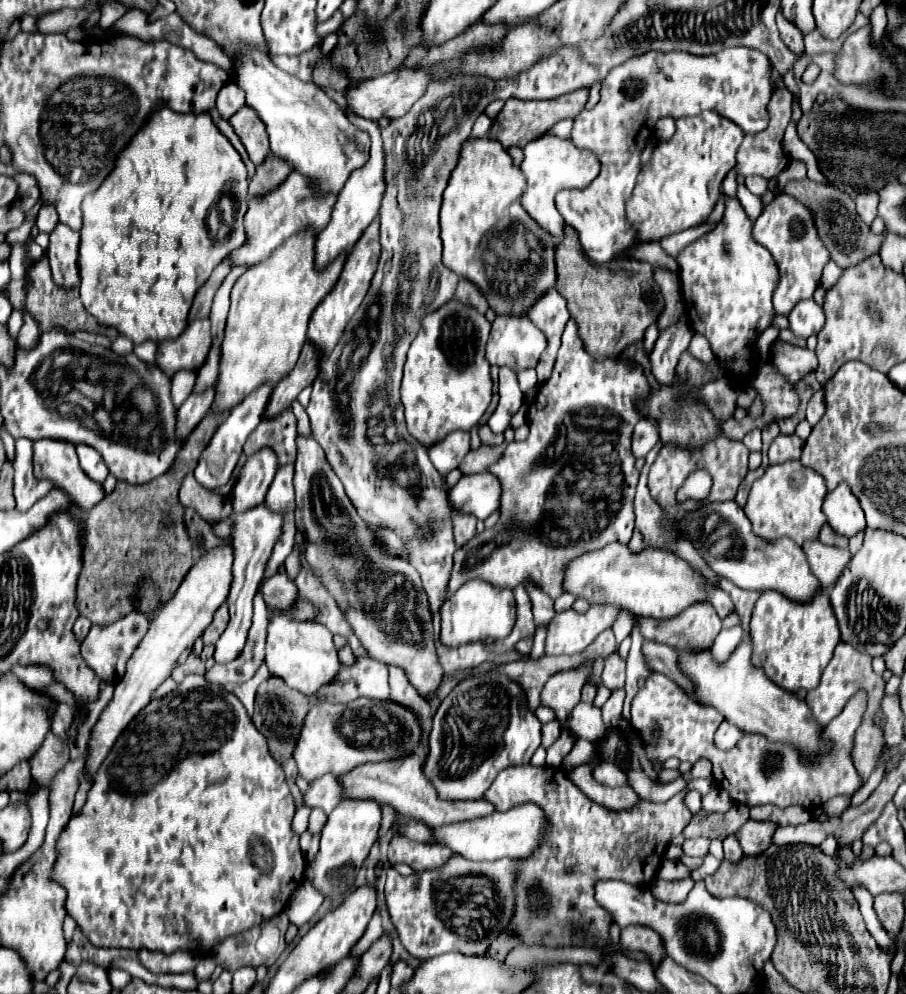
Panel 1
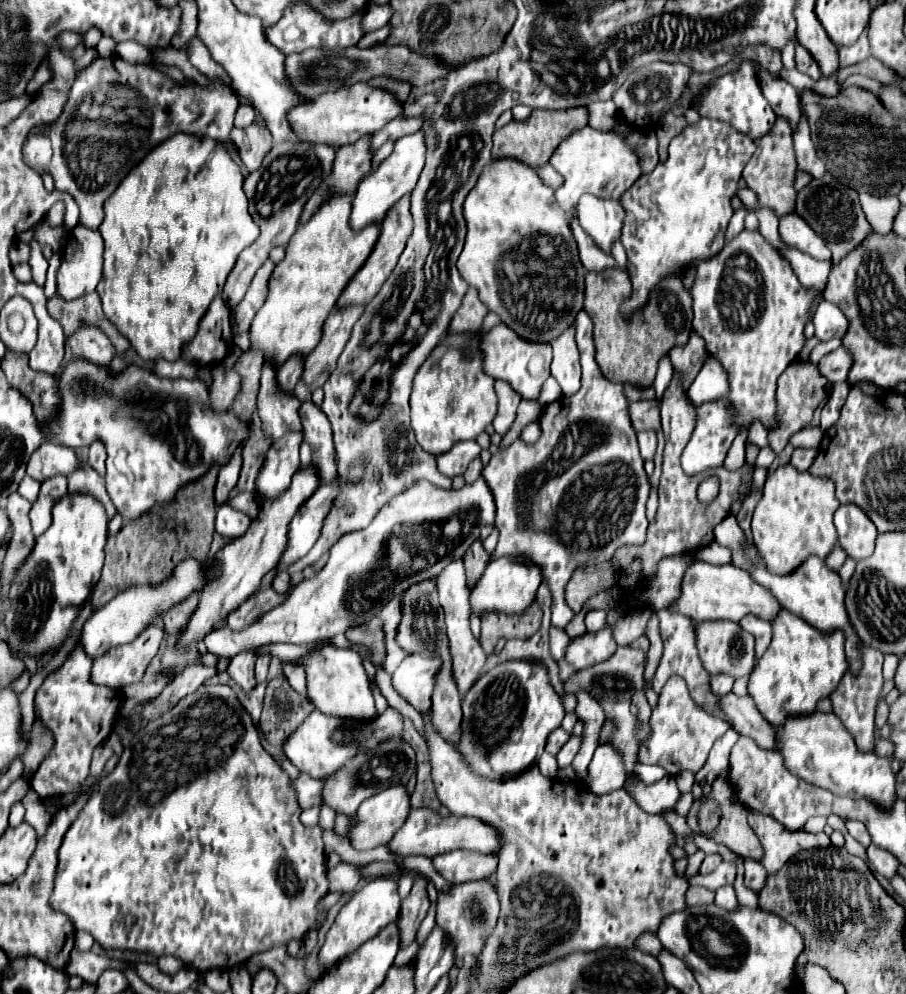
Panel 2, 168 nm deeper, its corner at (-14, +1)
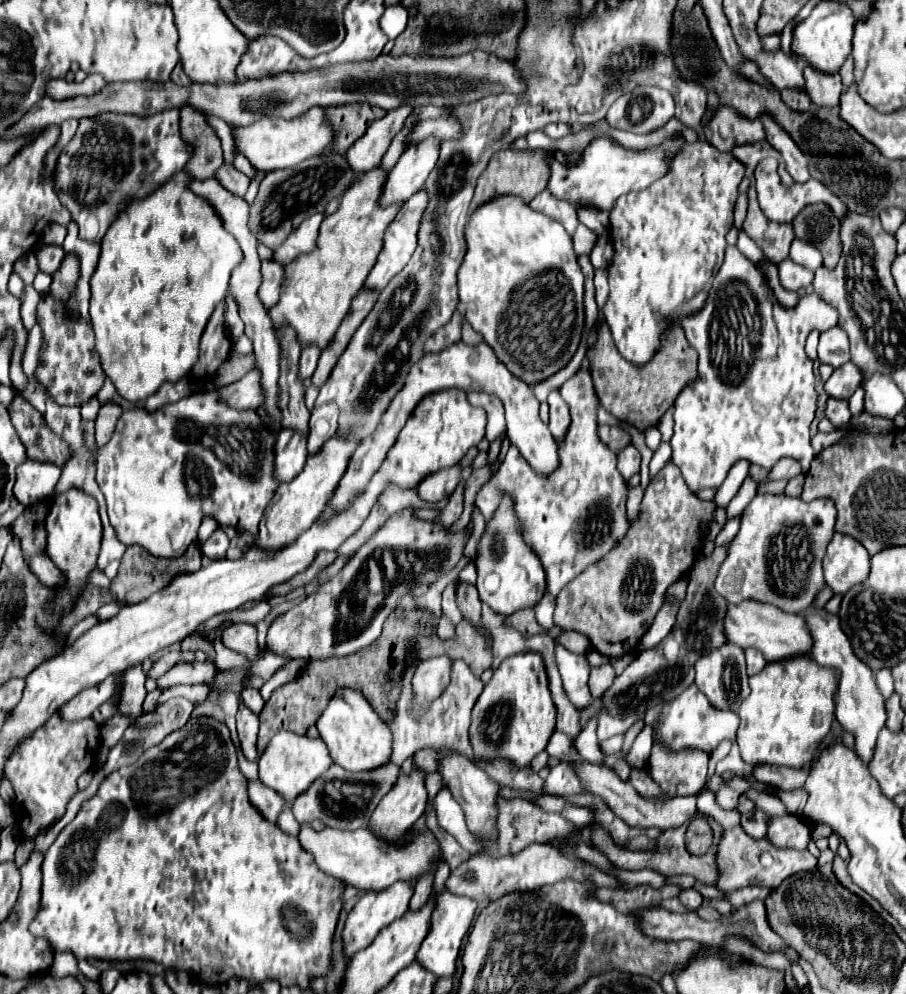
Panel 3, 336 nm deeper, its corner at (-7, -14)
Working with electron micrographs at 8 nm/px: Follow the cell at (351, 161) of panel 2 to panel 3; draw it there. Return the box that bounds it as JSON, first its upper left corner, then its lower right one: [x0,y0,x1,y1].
[345,105,411,173]

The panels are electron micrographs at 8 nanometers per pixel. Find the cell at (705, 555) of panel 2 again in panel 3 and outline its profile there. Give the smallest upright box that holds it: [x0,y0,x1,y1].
[715,493,835,613]

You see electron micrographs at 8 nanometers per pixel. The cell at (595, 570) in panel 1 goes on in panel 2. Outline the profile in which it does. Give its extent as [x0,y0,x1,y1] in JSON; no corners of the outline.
[670,560,782,624]

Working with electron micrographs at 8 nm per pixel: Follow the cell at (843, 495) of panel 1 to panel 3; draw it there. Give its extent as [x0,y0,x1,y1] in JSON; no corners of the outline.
[823,533,869,593]

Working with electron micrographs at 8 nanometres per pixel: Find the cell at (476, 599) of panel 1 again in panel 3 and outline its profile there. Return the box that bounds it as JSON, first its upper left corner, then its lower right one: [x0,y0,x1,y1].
[477,499,545,615]

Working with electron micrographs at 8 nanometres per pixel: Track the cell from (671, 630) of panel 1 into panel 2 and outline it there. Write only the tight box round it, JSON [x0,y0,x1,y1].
[696,622,754,678]

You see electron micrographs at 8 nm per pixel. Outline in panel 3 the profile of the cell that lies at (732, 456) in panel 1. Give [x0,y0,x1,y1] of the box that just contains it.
[555,461,715,657]

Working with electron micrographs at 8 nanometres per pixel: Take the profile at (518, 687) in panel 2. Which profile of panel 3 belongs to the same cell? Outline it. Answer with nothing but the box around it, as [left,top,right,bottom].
[469,653,555,769]

